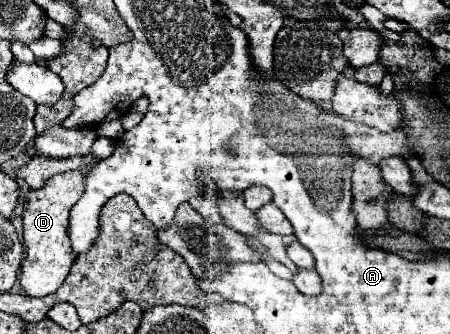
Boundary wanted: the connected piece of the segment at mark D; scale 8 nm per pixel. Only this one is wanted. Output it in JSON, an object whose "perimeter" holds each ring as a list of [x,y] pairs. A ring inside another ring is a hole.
{"perimeter":[[[69,171],[47,179],[41,189],[29,189],[23,205],[23,241],[27,257],[21,263],[21,289],[31,297],[44,297],[57,291],[69,275],[75,259],[67,235],[69,211],[85,189],[85,171]]]}

